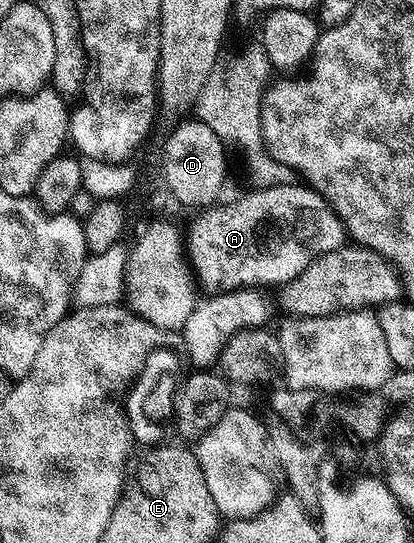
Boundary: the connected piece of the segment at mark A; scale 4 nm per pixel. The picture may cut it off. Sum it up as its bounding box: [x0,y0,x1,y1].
[188,183,346,293]

